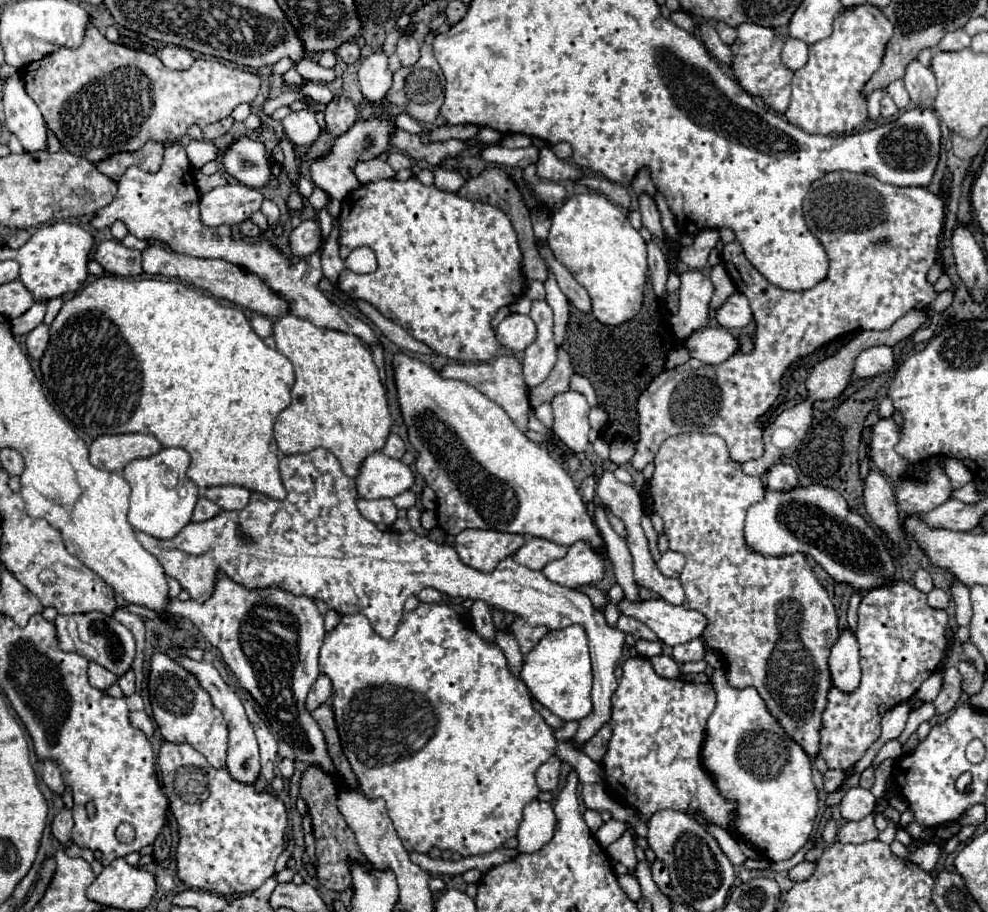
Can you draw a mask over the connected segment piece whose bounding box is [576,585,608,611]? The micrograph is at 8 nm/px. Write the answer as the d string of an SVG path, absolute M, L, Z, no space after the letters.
M582 585L582 587L576 587L576 589L582 591L584 595L588 595L590 601L592 601L592 605L594 605L596 609L600 609L600 611L606 609L606 605L608 605L608 593L600 591L598 587L590 587L590 585Z

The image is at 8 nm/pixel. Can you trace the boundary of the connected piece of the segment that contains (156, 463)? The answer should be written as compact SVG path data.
M182 447L160 449L156 455L130 461L122 475L130 483L130 511L128 523L158 539L172 539L184 525L190 523L194 505L198 501L198 487L186 477L190 455Z

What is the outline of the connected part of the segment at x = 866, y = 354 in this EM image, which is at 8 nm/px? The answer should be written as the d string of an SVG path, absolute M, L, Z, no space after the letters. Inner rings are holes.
M870 347L864 349L854 363L854 375L866 379L866 377L874 377L882 371L888 371L894 367L894 355L890 347Z

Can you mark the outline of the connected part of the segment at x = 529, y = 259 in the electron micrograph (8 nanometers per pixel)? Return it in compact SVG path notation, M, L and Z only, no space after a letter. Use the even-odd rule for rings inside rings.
M492 167L492 169L484 169L478 177L474 179L468 179L460 191L458 191L460 197L466 197L466 199L474 199L474 201L482 201L482 203L490 203L502 211L506 211L506 215L510 217L516 233L518 233L518 243L520 243L520 249L522 249L522 255L524 255L524 273L528 279L538 279L538 281L546 281L548 277L548 267L546 263L542 261L540 253L538 253L538 245L536 245L536 239L534 239L534 231L532 231L532 221L530 221L530 209L524 205L522 201L522 193L518 191L516 183L512 181L512 177L504 171L504 169L498 169L498 167Z

